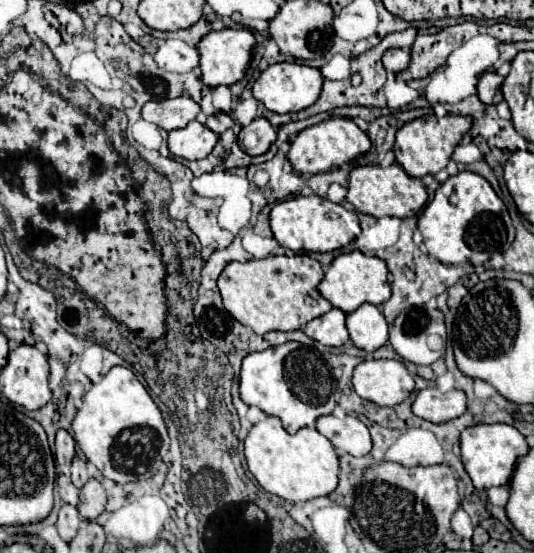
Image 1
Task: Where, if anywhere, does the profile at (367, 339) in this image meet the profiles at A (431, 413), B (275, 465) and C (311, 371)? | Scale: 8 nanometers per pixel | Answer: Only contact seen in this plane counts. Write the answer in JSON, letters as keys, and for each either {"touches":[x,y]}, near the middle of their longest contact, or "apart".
{"A":"apart","B":"apart","C":"apart"}

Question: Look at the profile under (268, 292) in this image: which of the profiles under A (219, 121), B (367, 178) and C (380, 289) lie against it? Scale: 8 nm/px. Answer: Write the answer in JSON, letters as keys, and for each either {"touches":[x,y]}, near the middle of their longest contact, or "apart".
{"A":"apart","B":"apart","C":{"touches":[320,292]}}

